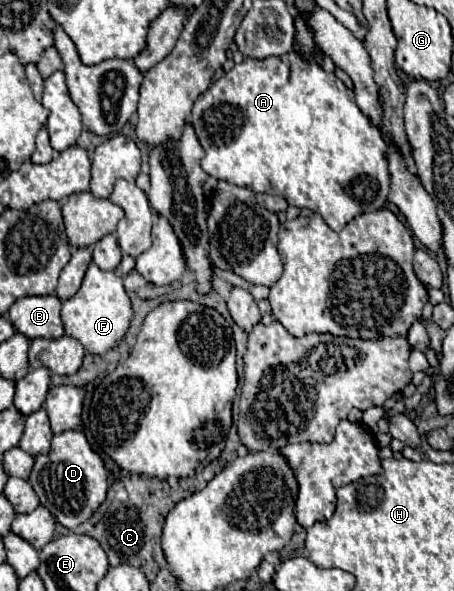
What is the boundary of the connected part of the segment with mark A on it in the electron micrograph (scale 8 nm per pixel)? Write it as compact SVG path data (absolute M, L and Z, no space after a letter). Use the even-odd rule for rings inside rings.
M288 52L284 56L270 56L264 60L254 60L254 58L244 58L240 64L236 64L232 70L224 72L224 76L220 80L216 80L204 94L200 94L200 98L194 102L192 108L192 126L196 130L196 136L206 152L206 156L202 158L202 168L218 178L218 180L226 180L226 182L234 182L236 186L246 186L254 192L266 192L266 194L276 194L282 196L288 204L296 206L296 208L310 208L316 210L318 206L318 214L324 218L324 222L340 232L348 222L352 222L356 216L364 214L364 212L378 212L384 210L388 204L388 194L390 194L390 170L388 170L388 146L382 138L382 132L378 130L378 126L374 126L370 122L370 118L356 106L354 102L354 92L348 90L344 86L344 82L340 78L336 78L332 72L322 70L322 66L314 60L304 60L298 52Z

